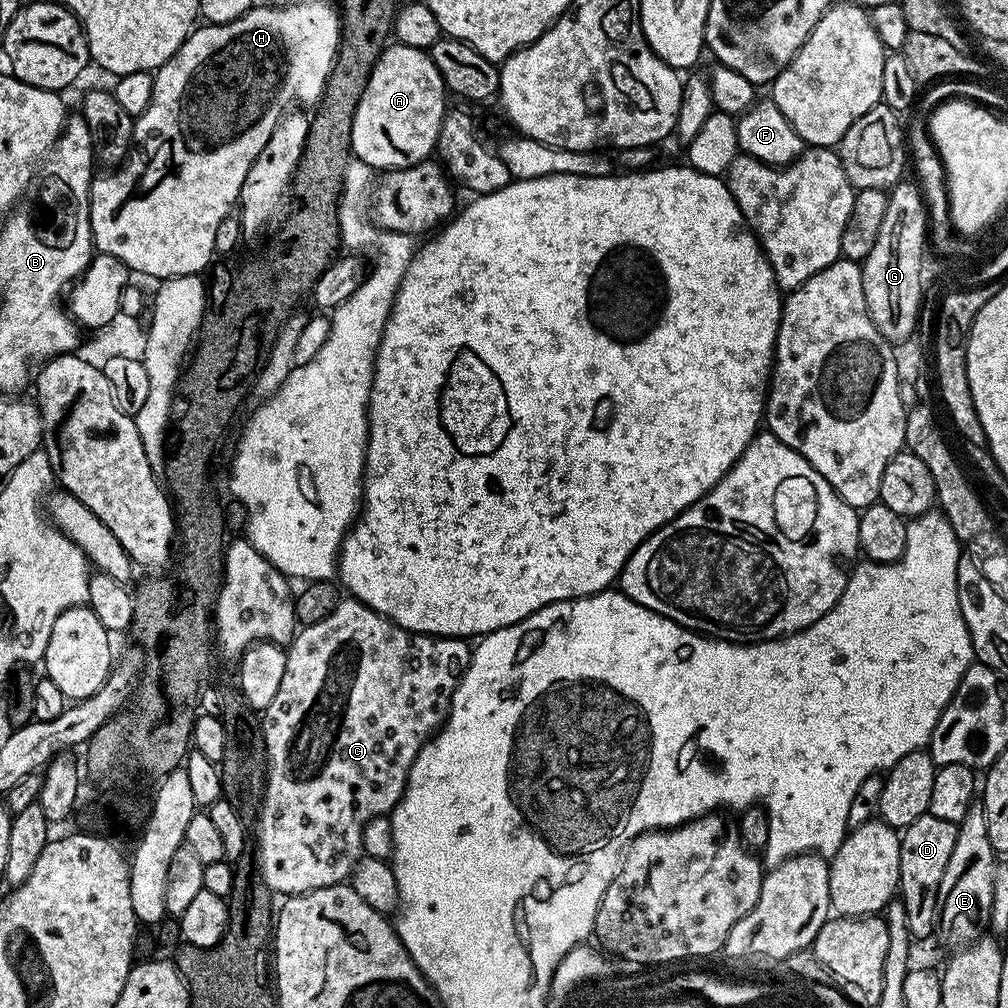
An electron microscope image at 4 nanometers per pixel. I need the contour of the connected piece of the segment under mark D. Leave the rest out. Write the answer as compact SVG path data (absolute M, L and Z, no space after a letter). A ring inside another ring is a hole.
M925 814L914 818L914 822L903 829L898 854L898 899L905 906L906 926L912 940L924 939L937 931L942 874L946 874L946 865L950 863L950 854L954 851L954 838L958 838L956 825L946 822L946 818Z

